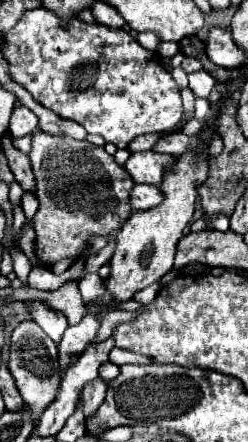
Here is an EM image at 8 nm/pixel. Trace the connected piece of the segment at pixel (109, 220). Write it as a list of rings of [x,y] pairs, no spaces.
[[[35,133],[31,143],[31,167],[37,181],[37,199],[39,209],[35,215],[35,255],[43,265],[57,263],[65,257],[81,257],[85,249],[89,247],[93,237],[109,235],[111,231],[117,231],[133,213],[129,205],[129,193],[133,189],[133,179],[127,175],[125,167],[117,165],[115,159],[103,149],[93,147],[91,151],[73,151],[73,139],[69,137],[53,137],[47,133]]]

